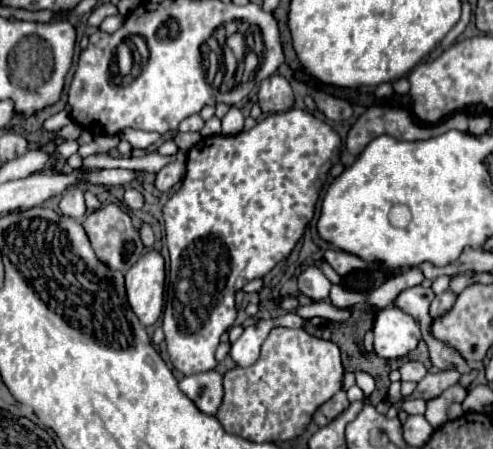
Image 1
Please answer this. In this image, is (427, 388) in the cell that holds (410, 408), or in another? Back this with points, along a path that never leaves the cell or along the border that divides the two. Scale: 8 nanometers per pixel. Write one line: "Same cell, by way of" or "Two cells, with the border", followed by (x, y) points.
Two cells, with the border (402, 401), (416, 399), (423, 399), (426, 401)

